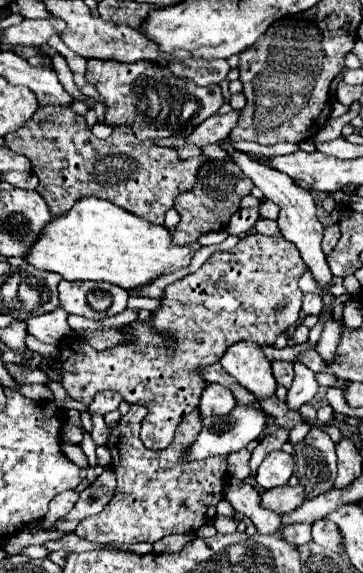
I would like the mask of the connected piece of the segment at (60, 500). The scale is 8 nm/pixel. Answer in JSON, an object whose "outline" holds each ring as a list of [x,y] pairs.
{"outline":[[[74,489],[56,495],[56,497],[50,501],[50,511],[46,513],[46,521],[44,521],[42,527],[44,527],[44,529],[50,529],[58,519],[62,519],[62,517],[74,507],[74,503],[78,501],[78,497],[80,497],[80,493],[74,491]]]}

